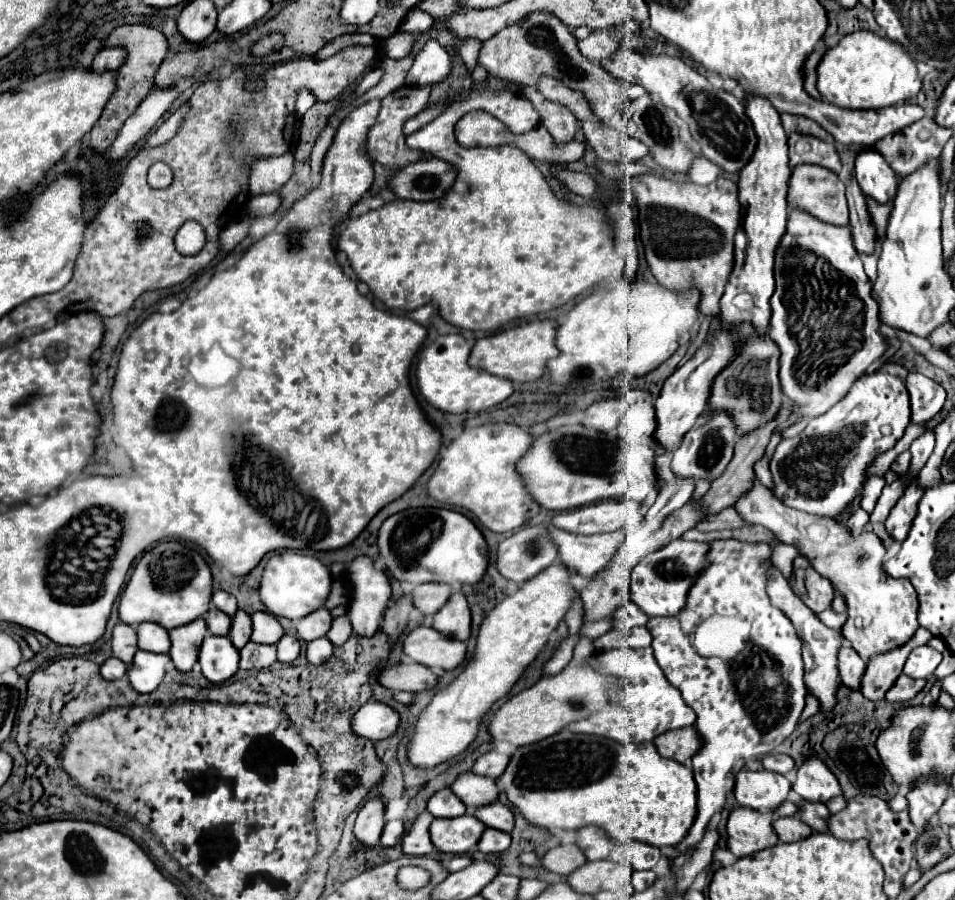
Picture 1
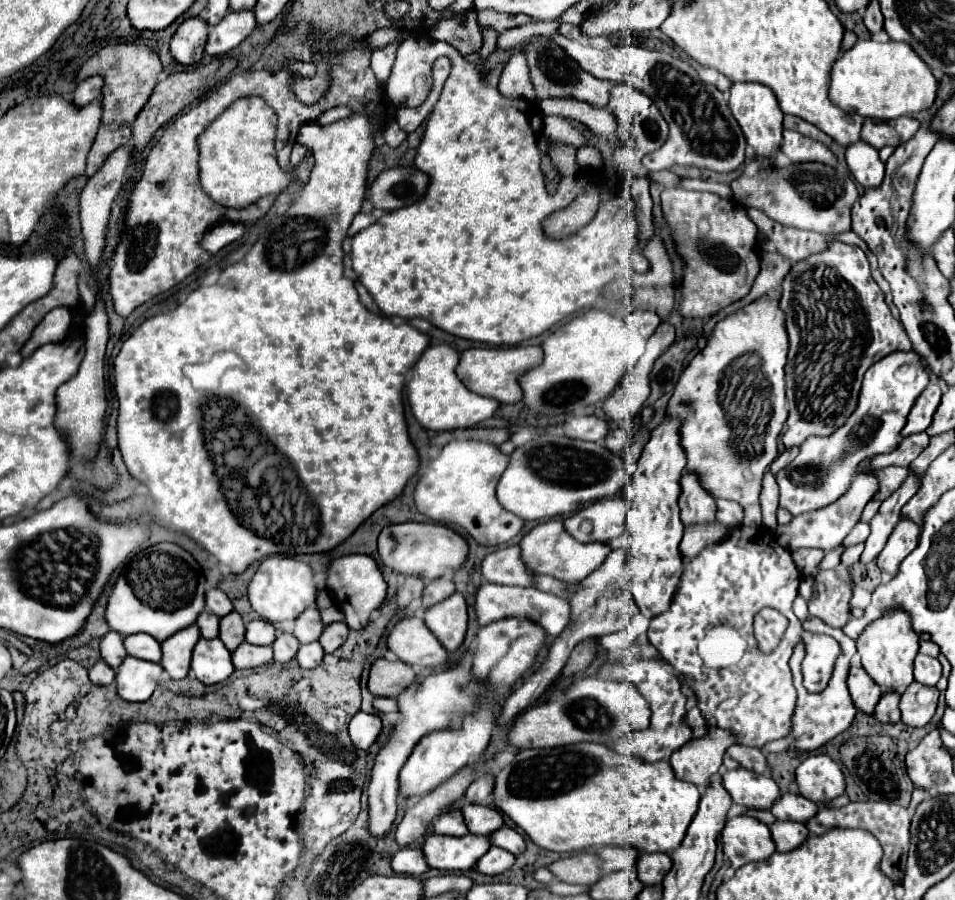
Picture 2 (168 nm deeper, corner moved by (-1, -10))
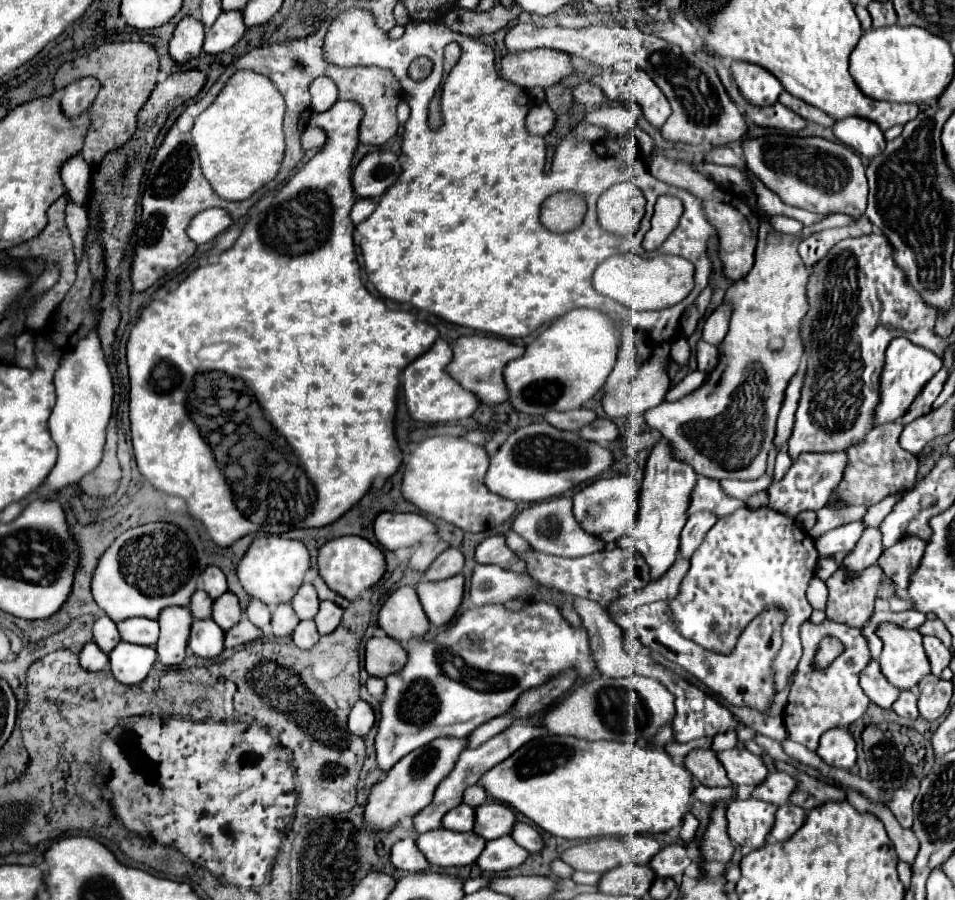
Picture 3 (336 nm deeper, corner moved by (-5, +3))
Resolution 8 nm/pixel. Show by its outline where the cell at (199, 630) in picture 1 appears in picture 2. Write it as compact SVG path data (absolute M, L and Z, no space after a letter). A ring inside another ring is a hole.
M190 625L174 635L170 635L166 641L162 641L162 661L160 665L172 679L184 679L190 669L190 655L194 649L194 643L200 639L198 627Z

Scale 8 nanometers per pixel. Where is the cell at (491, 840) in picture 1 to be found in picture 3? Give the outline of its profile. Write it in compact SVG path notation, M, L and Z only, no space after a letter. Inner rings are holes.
M512 836L498 838L494 842L486 842L484 852L478 856L478 866L486 872L502 872L508 868L516 868L526 860L528 852L518 846Z

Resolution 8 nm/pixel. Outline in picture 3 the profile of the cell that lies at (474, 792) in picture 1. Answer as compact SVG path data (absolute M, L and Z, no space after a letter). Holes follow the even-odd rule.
M484 802L476 808L474 832L484 836L486 840L494 840L512 832L514 814L502 802Z

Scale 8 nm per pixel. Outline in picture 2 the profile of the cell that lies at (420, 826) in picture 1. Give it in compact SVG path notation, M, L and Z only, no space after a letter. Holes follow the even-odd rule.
M406 847L400 849L394 857L390 867L394 869L394 873L406 873L406 875L422 875L426 873L430 867L426 865L426 859L420 851L420 847Z

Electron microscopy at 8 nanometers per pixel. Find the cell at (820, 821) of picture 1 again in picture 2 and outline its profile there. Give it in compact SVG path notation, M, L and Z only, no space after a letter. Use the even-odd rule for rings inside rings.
M782 793L770 809L770 813L776 819L790 819L800 823L806 823L806 819L810 819L810 815L814 815L816 811L818 811L818 805L802 797L800 793Z

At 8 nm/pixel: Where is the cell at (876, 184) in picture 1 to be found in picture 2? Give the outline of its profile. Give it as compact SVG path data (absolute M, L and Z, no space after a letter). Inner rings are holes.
M856 141L846 147L846 163L854 179L864 189L878 187L878 183L884 179L884 163L880 161L878 151L864 141Z

